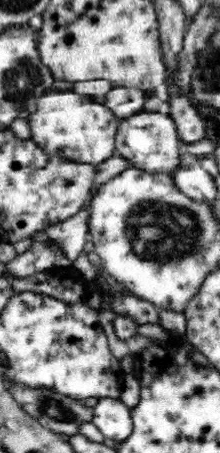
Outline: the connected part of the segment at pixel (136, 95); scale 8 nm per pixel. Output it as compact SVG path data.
M119 84L114 85L105 97L105 104L120 120L144 112L144 106L148 104L148 92Z

